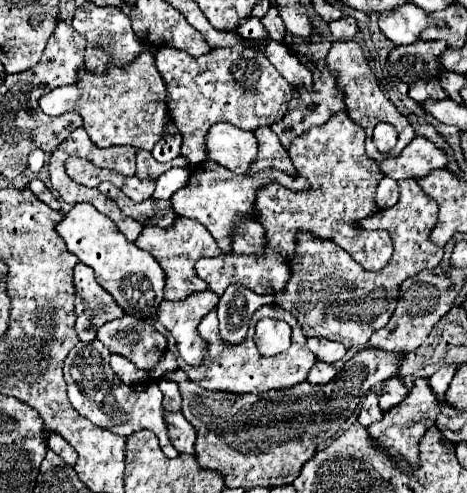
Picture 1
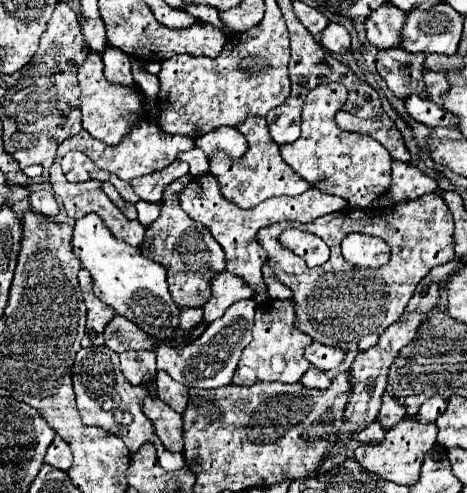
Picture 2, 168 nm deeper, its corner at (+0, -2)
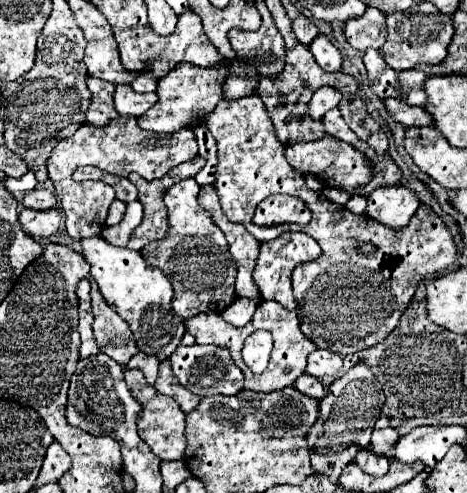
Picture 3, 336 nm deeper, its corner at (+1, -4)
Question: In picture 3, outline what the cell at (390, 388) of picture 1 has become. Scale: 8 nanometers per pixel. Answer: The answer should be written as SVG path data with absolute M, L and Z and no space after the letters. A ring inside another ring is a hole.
M381 417L381 421L383 421L383 427L375 427L373 429L371 447L373 447L373 451L381 451L381 455L383 455L383 453L387 453L387 451L393 449L393 445L399 439L399 433L397 433L395 427L391 427L391 423L389 423L387 417Z

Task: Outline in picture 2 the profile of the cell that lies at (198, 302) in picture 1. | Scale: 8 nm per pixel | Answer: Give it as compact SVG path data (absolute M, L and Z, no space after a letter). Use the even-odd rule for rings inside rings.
M182 309L180 311L180 331L184 335L188 335L188 331L192 327L196 327L198 323L202 323L202 309Z

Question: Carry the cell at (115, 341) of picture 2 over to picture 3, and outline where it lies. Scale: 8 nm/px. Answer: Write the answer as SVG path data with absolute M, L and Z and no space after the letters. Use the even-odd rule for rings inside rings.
M91 279L91 307L95 313L93 333L95 333L99 349L107 353L113 361L125 365L139 351L137 343L131 335L129 325L105 303L93 279Z

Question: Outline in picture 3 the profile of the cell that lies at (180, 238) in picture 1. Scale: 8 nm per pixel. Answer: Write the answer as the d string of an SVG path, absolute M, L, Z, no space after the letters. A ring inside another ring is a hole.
M183 179L165 193L169 231L163 239L151 241L141 249L145 261L159 267L173 285L171 307L183 319L203 311L223 311L235 299L235 263L227 251L225 235L211 219L197 207L197 191L201 187L195 179Z

